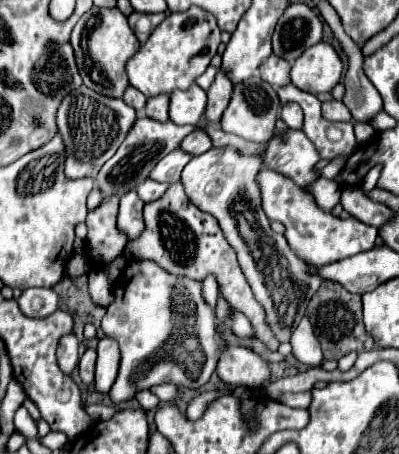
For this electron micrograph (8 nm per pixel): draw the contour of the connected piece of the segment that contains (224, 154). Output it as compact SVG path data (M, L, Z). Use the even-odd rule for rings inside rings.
M210 148L208 152L194 156L182 170L182 184L192 204L212 214L228 244L238 254L238 264L252 286L252 292L266 310L266 324L278 338L288 342L296 324L304 318L310 298L316 294L324 278L310 274L304 264L290 248L282 234L272 232L270 220L260 208L260 192L256 192L256 172L262 168L262 158L240 156L234 148Z

